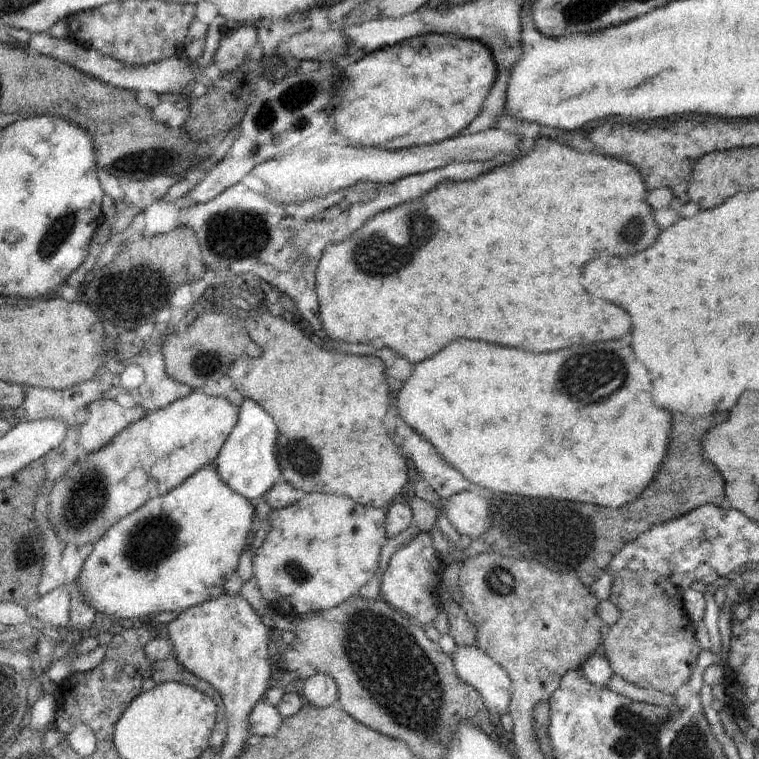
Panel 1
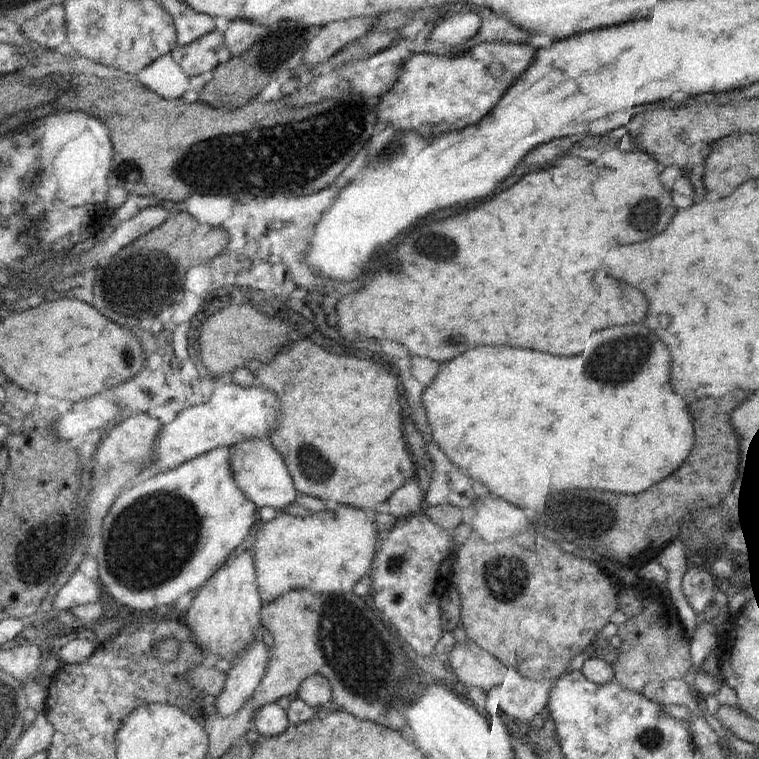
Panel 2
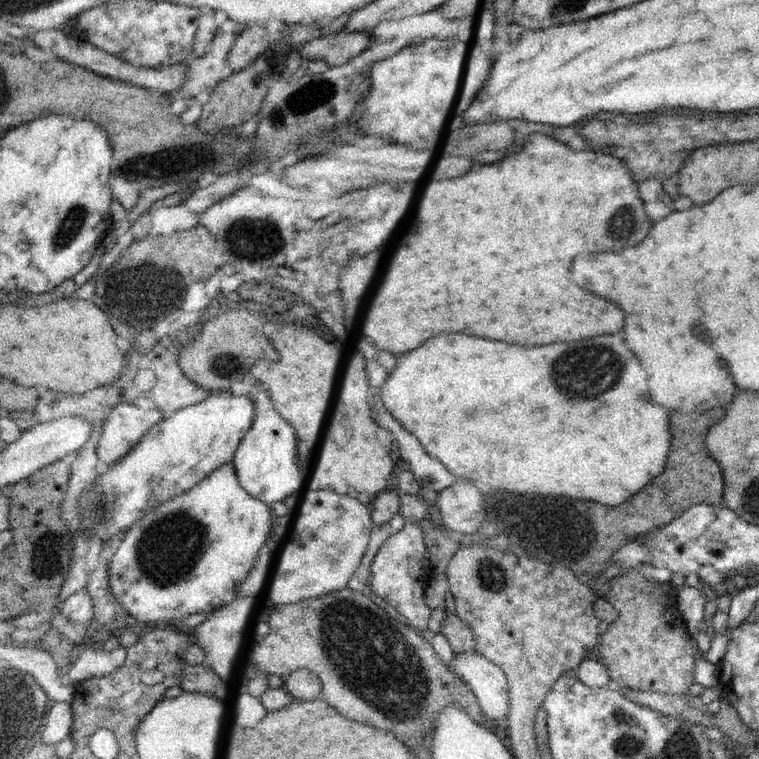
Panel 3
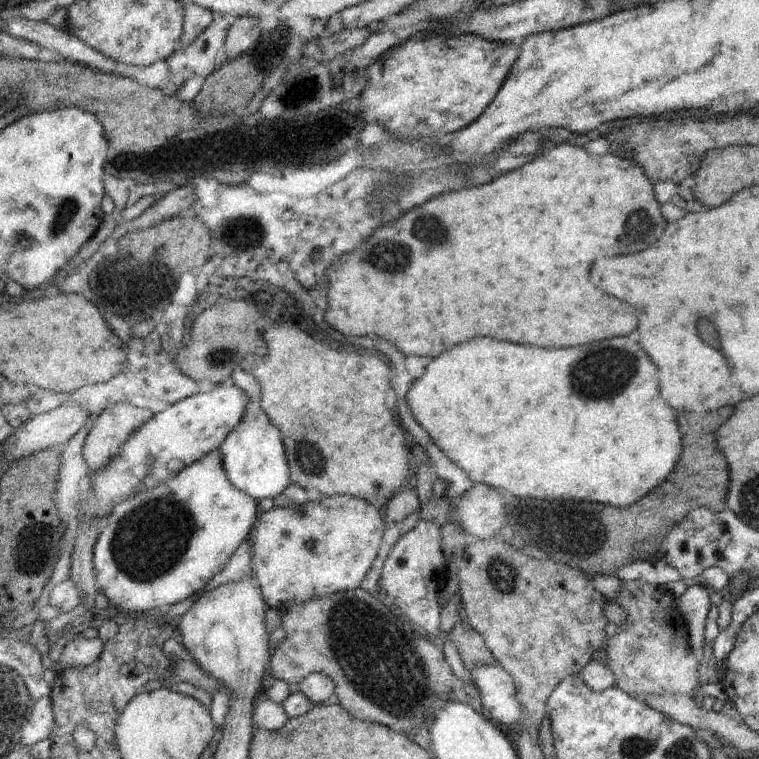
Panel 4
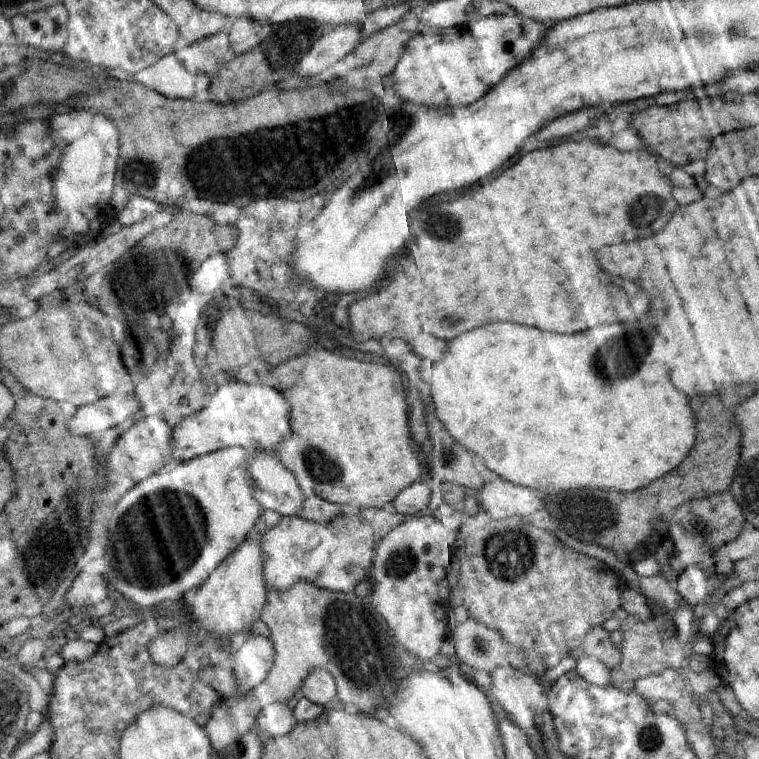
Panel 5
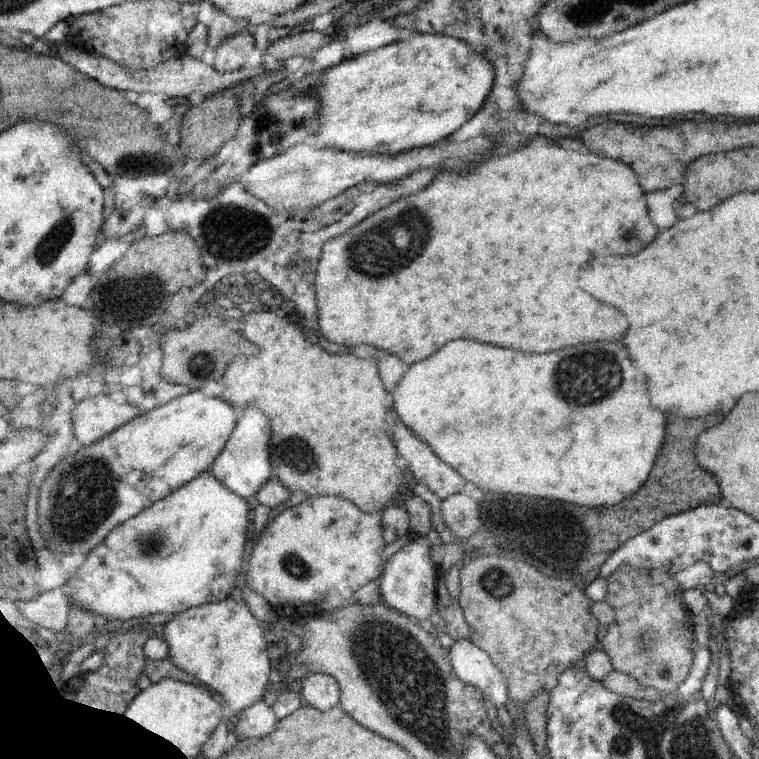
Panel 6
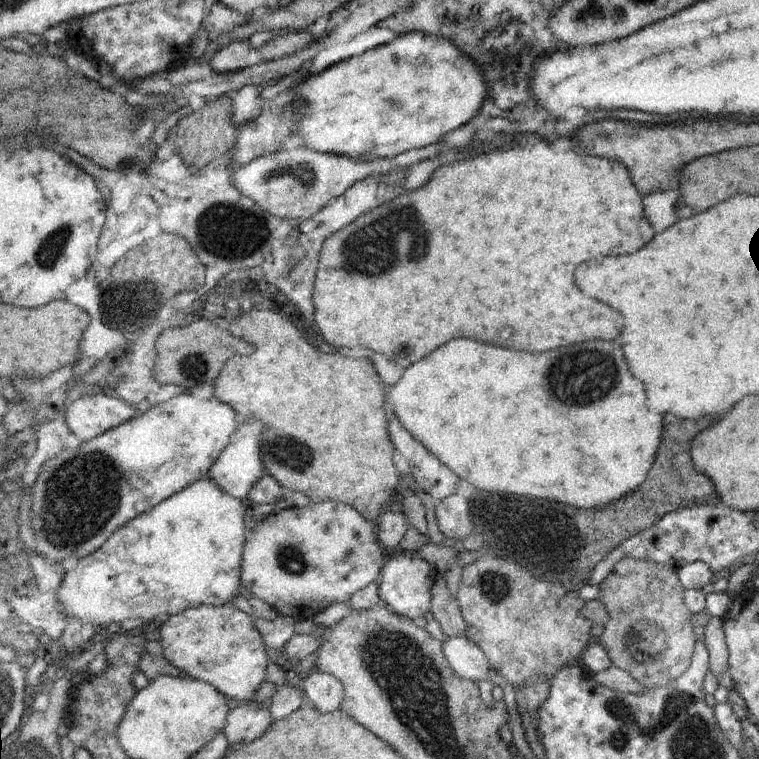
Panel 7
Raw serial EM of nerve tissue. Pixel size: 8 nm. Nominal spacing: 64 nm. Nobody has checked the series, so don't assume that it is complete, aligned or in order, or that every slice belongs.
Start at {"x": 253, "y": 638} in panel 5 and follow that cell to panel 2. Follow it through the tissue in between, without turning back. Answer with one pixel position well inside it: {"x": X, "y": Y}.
{"x": 248, "y": 674}

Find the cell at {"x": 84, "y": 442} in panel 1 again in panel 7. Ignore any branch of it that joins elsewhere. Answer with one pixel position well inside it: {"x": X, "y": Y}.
{"x": 90, "y": 417}

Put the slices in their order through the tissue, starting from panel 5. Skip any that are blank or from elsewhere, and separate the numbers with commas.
5, 2, 4, 3, 1, 6, 7

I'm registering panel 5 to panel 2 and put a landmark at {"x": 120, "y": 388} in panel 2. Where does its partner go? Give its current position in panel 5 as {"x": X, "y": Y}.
{"x": 124, "y": 390}

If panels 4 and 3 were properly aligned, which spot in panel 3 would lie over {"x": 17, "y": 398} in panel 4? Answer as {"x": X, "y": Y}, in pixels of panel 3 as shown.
{"x": 28, "y": 401}

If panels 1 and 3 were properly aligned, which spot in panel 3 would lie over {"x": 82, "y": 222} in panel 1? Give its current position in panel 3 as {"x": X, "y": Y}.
{"x": 90, "y": 225}

